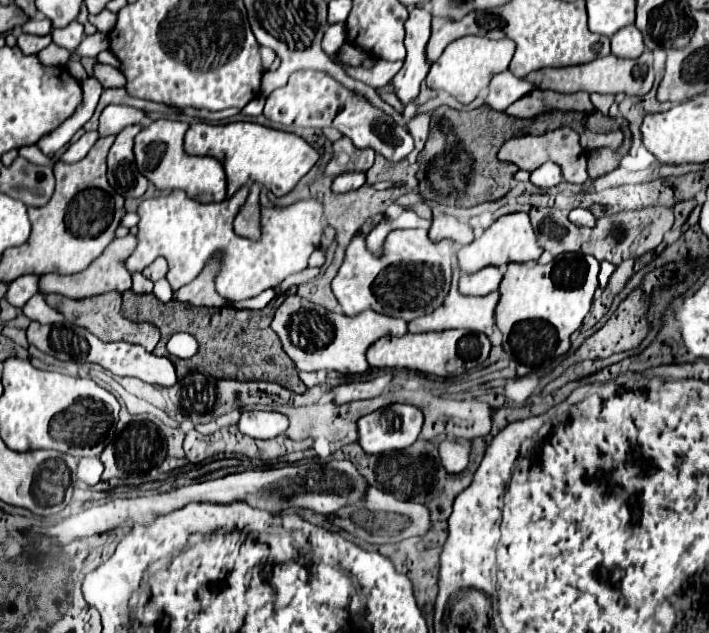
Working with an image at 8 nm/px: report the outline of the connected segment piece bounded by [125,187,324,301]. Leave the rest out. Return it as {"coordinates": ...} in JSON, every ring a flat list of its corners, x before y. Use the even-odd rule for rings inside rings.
{"coordinates":[[242,187,232,199,220,203,200,203,190,199,184,191,172,191,156,199,146,199,138,207,138,247,125,261,130,272,142,271,154,259,164,255,170,271,168,281,172,289,190,283,212,257,214,251,224,251,224,265,216,277,216,291,228,301,244,301,260,295,266,289,276,289,288,275,308,267,308,257,322,245,324,233,324,205,318,199,304,199,288,207,261,207,262,235,258,241,238,237,232,221,244,205,248,187]]}

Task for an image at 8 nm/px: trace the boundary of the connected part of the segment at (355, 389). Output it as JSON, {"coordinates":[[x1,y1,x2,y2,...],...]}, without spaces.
{"coordinates":[[386,373,382,377,376,377,372,381,366,383,346,383,334,389,334,401,336,403,350,403,350,401,358,401,358,399,372,399,382,395,382,391,390,385,392,375]]}

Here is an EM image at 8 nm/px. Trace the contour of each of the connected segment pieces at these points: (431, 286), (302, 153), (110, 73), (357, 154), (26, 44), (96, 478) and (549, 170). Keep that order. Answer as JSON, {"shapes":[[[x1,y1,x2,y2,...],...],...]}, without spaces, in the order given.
{"shapes":[[[402,229,392,231,380,253,372,253,366,247,366,235,354,235,344,263,332,281,332,291,346,315,358,315,360,311,374,309,382,315,400,317,412,321,438,309,450,289,450,261,452,241,432,241,426,229]],[[192,123,184,139,184,149,188,155,210,155,216,157,226,171,228,197,232,197,242,185,254,181,264,185,274,195,288,195,296,183,316,165,320,153,308,145,302,137,276,131,258,123,228,123,228,125,208,125]],[[98,63,98,65,94,67,94,75,96,75,96,79,102,83,104,89,108,89,108,87,112,87,112,89,116,89,116,87,126,87,126,77,124,77,124,73,122,73,120,69,116,69,116,67]],[[342,137,334,143,334,155,332,161,326,165,326,175,340,175,346,171,368,171,374,163,374,151,372,149,358,149,350,139]],[[18,35,18,47,22,49,22,53,26,55,38,55,44,47,48,47,52,43,52,35,44,35,44,37,36,37,36,35]],[[82,457,78,461,78,477,88,485,100,483,102,471,104,471,104,465,98,457]],[[544,163,542,167,538,167,536,171,532,171,530,181,542,189,546,187,556,187,558,183,562,183,562,171,558,165,554,163]]]}

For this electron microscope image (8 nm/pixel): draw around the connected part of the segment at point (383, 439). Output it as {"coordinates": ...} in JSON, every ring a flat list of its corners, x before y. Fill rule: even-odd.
{"coordinates":[[394,403,358,419,358,443,368,455,406,449,418,439,422,425,418,407]]}

